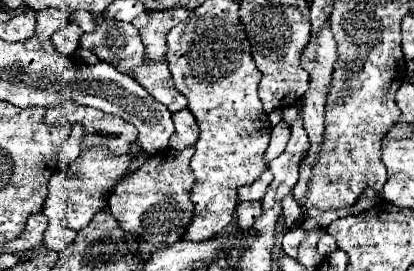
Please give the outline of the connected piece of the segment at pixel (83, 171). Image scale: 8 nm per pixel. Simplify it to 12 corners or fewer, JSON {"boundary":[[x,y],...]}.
{"boundary":[[138,142],[122,156],[82,152],[68,166],[66,224],[82,230],[112,184],[128,170]]}

